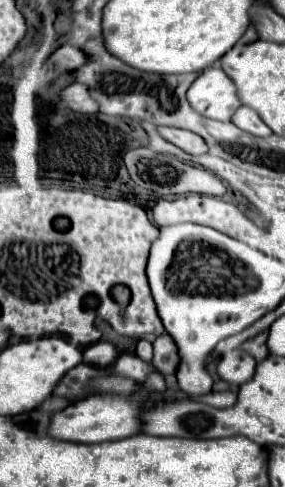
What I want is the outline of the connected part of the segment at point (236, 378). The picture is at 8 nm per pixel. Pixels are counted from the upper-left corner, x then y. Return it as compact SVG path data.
M231 351L227 355L223 355L223 359L217 365L217 375L231 383L231 385L243 385L247 381L251 381L253 373L255 373L255 359L251 359L251 355L247 355L245 351Z

